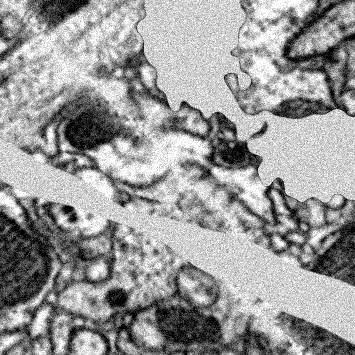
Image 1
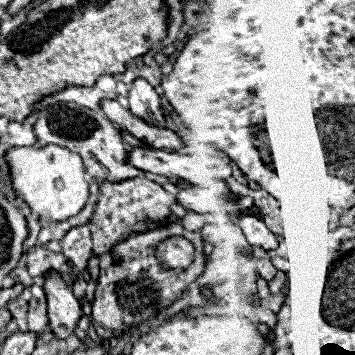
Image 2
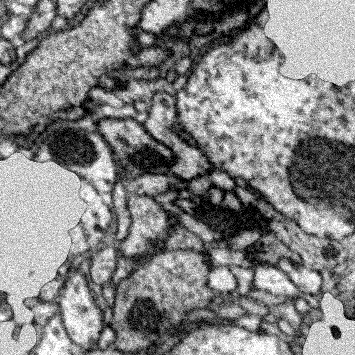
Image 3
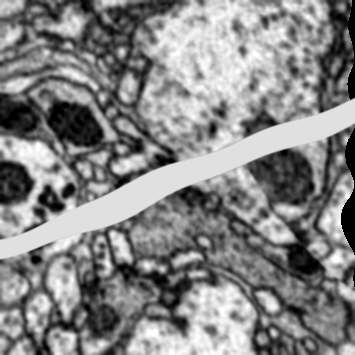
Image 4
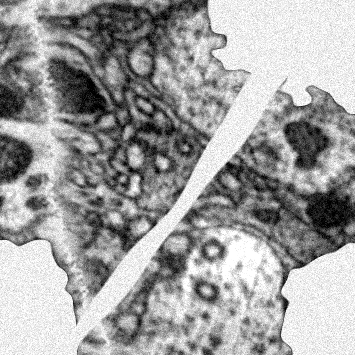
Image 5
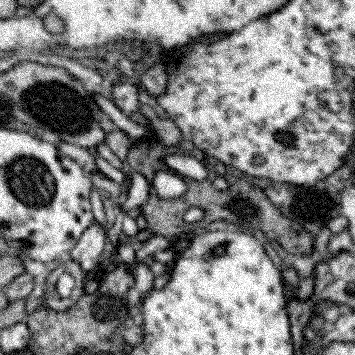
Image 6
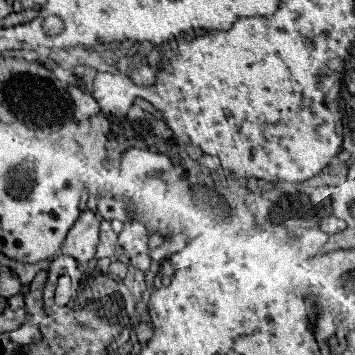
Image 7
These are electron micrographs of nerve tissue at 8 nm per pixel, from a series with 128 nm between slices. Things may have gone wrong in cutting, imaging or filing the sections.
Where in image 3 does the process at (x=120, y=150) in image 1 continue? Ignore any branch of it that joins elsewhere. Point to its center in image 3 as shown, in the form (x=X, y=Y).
(x=80, y=152)

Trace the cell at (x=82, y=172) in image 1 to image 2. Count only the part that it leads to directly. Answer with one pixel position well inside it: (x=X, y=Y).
(x=54, y=180)

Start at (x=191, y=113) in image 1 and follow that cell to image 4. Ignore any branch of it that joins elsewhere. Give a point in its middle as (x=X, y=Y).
(x=75, y=113)

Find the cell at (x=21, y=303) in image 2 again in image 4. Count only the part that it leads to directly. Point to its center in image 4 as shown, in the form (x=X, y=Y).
(x=10, y=322)

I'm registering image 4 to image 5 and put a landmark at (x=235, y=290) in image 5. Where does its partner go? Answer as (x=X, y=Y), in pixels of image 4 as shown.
(x=212, y=325)

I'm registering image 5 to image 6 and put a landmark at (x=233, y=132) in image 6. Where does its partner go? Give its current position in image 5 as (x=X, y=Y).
(x=219, y=105)

